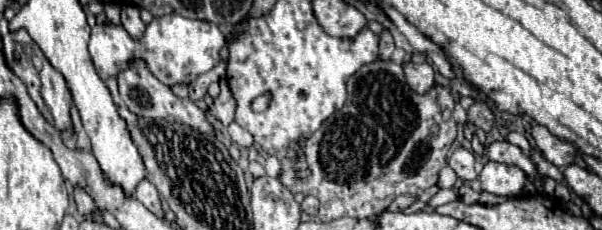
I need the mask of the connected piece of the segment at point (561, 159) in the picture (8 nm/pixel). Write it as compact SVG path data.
M533 125L533 139L535 139L537 149L543 153L543 157L549 163L553 163L555 167L571 165L573 159L575 159L575 155L577 155L577 147L573 143L557 139L543 125Z

